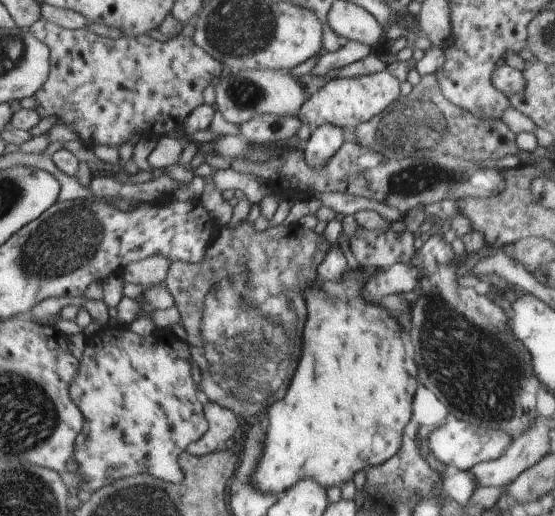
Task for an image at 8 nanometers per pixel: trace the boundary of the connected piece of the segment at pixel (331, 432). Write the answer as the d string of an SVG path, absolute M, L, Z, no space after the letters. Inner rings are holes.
M360 266L355 270L350 268L348 274L343 274L341 279L335 281L320 279L315 282L315 285L312 285L310 290L307 290L305 301L308 305L308 320L306 320L306 328L304 328L304 336L302 336L304 338L304 358L300 358L300 370L296 370L296 378L292 378L292 390L288 390L288 398L284 398L284 402L276 402L276 406L272 406L272 410L268 410L266 450L263 450L257 469L250 478L253 485L263 493L283 494L307 478L313 478L328 488L340 486L340 484L351 480L356 472L382 464L394 457L403 446L402 430L410 422L410 416L412 416L412 400L415 400L414 392L418 388L418 370L416 370L416 362L412 360L412 356L408 356L406 344L402 338L408 332L402 332L396 315L392 311L380 307L378 303L368 301L363 295L363 288L372 275L365 273L362 269Z

